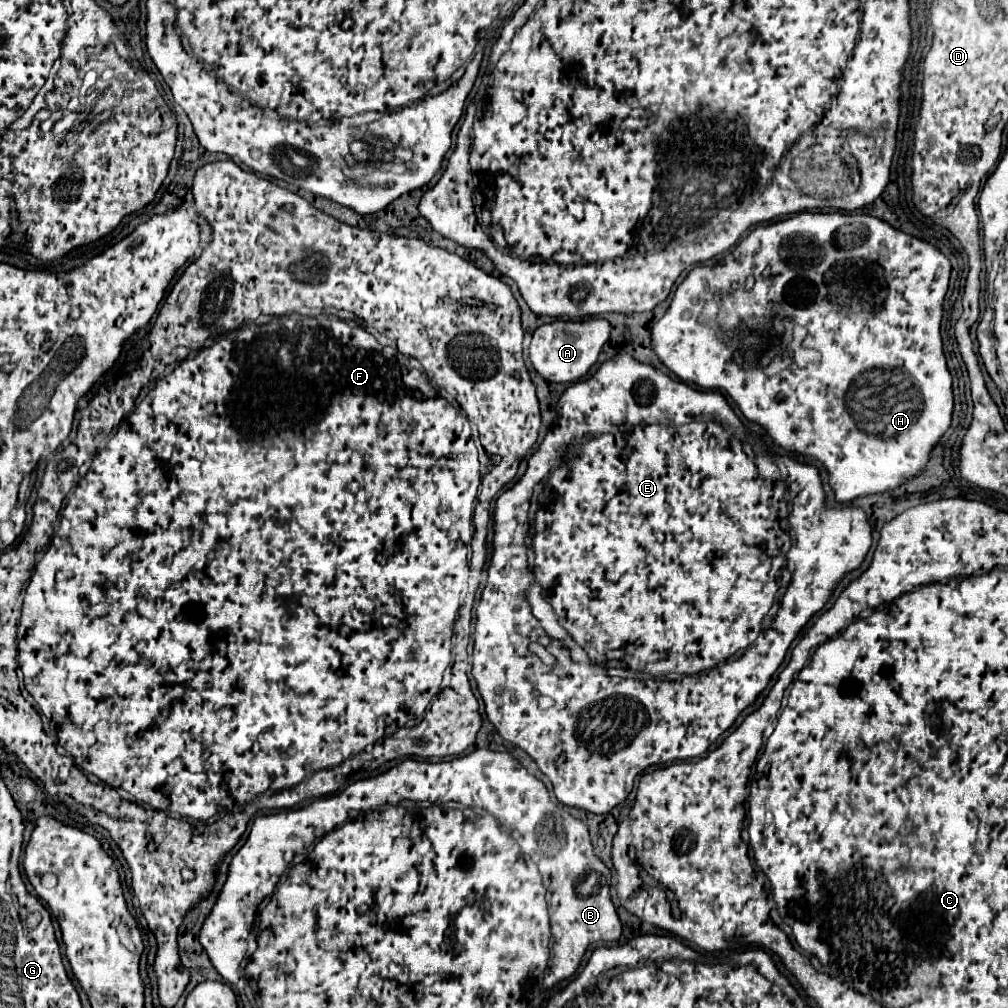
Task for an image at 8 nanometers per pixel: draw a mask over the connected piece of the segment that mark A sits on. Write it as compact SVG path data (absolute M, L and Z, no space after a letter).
M585 318L585 320L555 320L551 324L543 324L535 330L529 358L535 370L547 382L577 382L581 376L589 372L589 368L597 362L597 356L603 344L609 340L611 326L603 318Z

